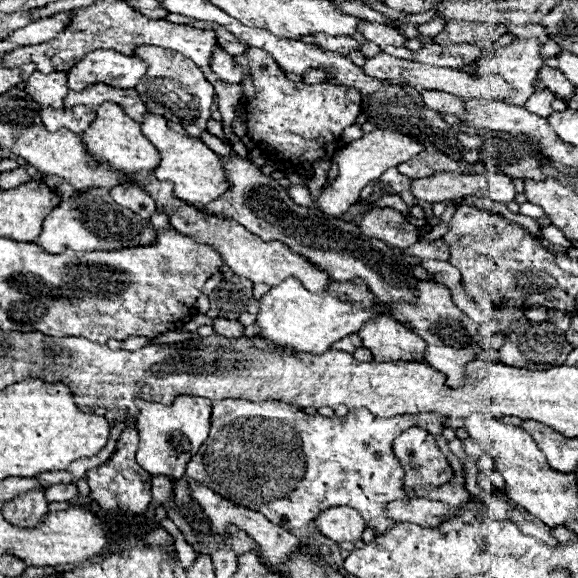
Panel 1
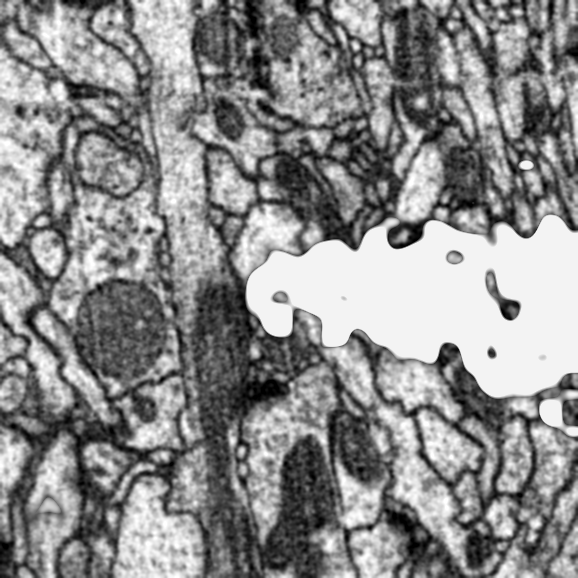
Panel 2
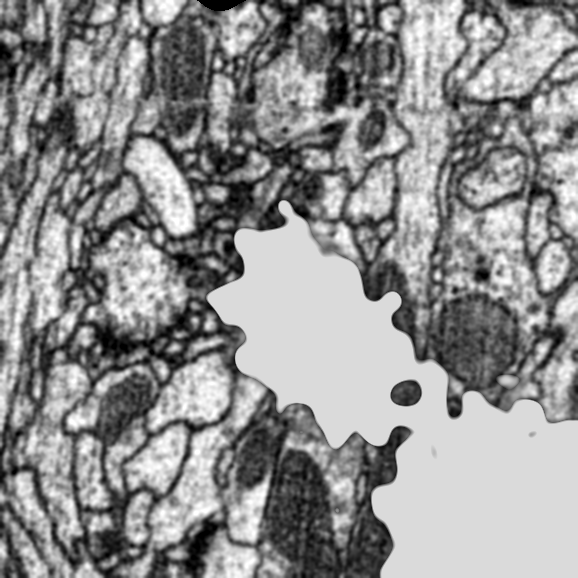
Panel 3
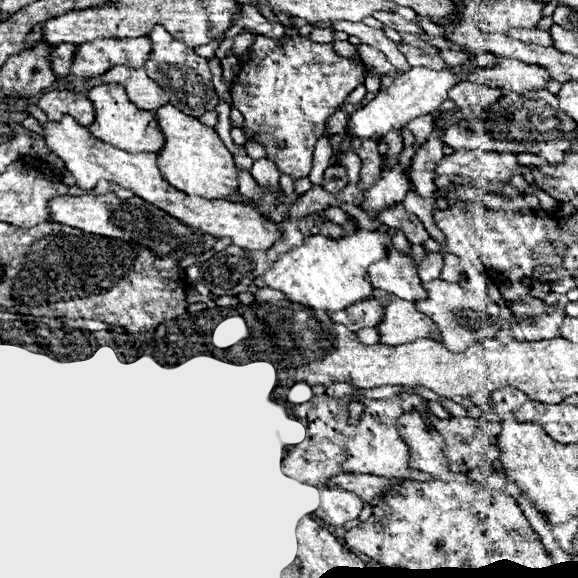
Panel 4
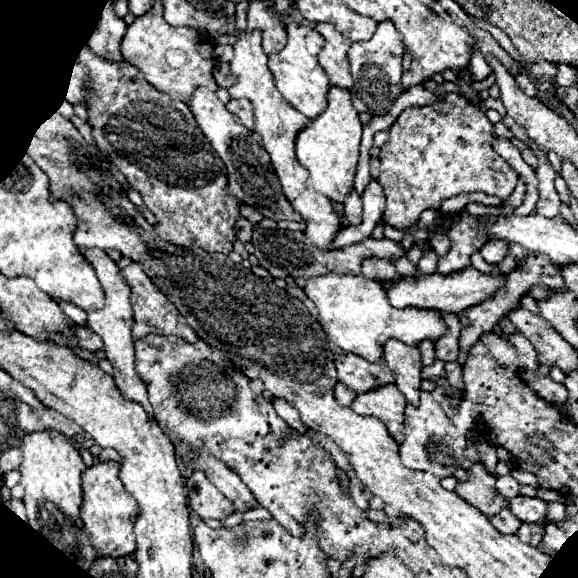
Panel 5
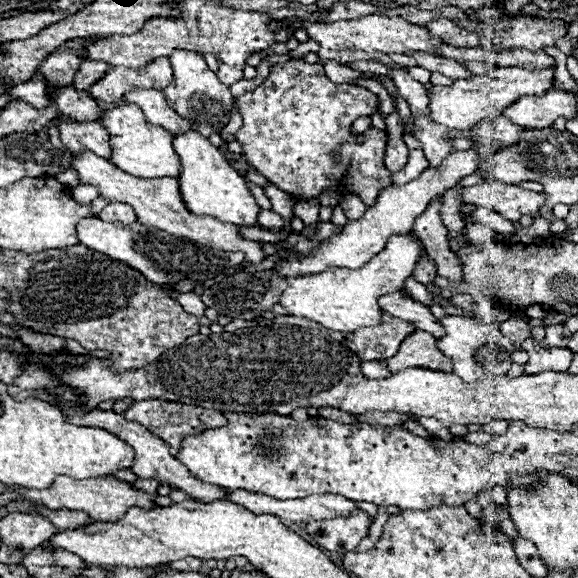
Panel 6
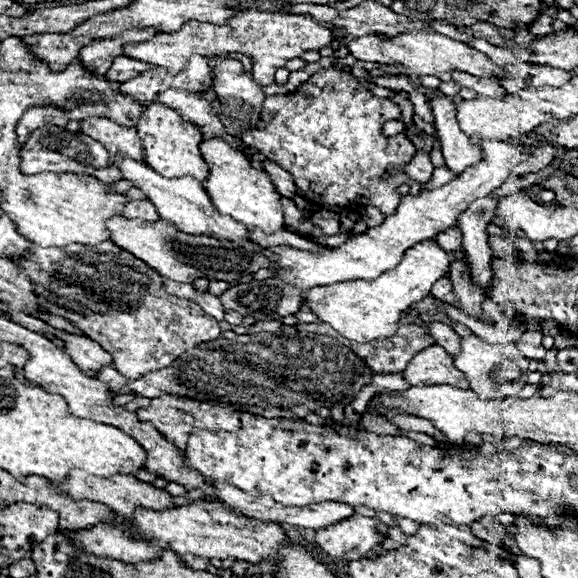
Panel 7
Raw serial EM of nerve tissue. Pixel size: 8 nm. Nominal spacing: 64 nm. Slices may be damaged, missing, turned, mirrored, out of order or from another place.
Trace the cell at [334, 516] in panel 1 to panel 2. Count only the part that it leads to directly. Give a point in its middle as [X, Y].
[48, 250]

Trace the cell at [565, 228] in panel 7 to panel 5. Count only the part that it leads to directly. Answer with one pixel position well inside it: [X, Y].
[551, 349]

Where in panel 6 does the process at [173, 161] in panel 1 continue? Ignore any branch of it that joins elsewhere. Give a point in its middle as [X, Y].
[209, 186]

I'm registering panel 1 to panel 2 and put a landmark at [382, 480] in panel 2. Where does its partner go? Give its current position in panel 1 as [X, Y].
[93, 205]

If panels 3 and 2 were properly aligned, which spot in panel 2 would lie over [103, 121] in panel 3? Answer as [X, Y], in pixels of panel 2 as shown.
[493, 100]

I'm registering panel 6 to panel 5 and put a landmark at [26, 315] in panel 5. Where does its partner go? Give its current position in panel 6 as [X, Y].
[79, 506]

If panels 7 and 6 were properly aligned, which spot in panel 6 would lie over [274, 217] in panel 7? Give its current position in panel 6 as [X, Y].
[251, 213]

